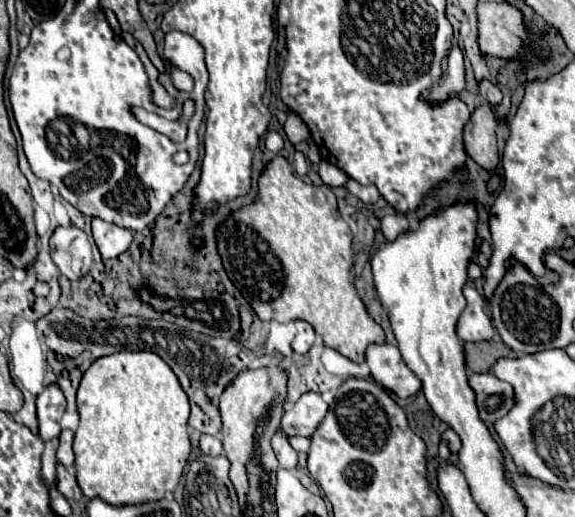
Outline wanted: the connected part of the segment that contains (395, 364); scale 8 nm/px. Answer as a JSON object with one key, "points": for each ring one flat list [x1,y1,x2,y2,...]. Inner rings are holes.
{"points":[[371,344,365,350,371,378,399,398,409,398,421,390,421,380,407,368,397,346]]}

